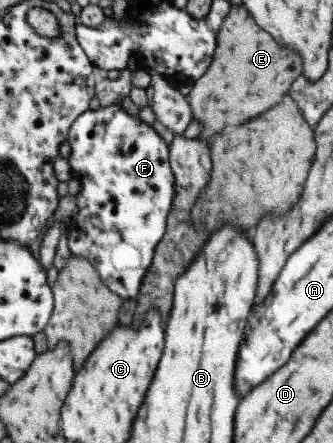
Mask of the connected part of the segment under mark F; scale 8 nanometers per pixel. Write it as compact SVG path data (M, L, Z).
M117 103L104 107L100 106L95 110L87 109L84 113L79 114L69 127L66 141L69 143L69 156L66 159L69 163L70 173L81 187L81 190L79 190L76 195L77 213L65 224L69 253L75 256L82 256L83 259L89 261L93 265L94 270L97 271L100 281L118 297L121 297L123 300L129 298L136 300L141 279L151 264L151 257L153 256L155 245L160 241L160 238L165 232L167 213L171 208L173 200L173 182L175 182L175 180L168 161L168 144L165 144L165 141L155 132L155 129L151 125L147 125L141 121L137 115L129 115L121 105Z

